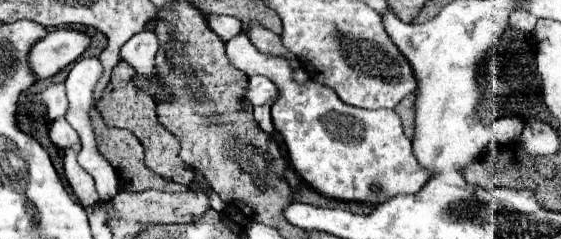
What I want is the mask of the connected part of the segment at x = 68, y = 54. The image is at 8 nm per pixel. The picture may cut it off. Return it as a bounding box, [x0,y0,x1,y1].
[30,30,90,78]

